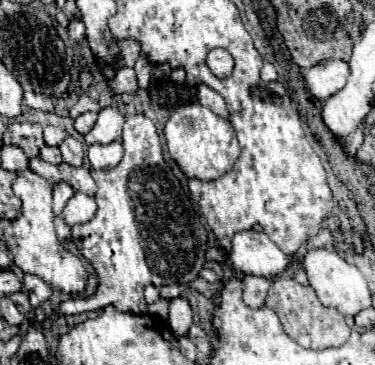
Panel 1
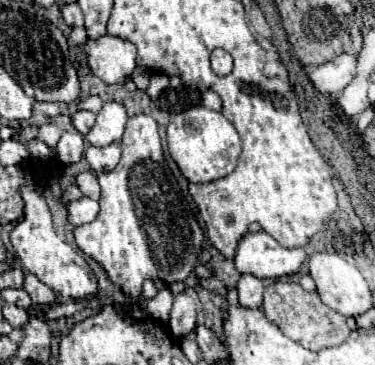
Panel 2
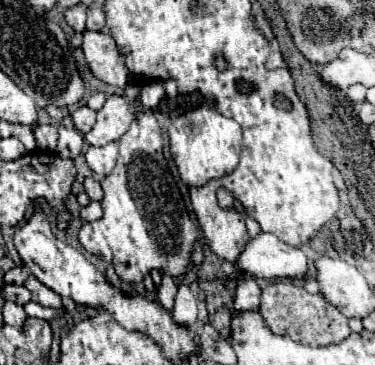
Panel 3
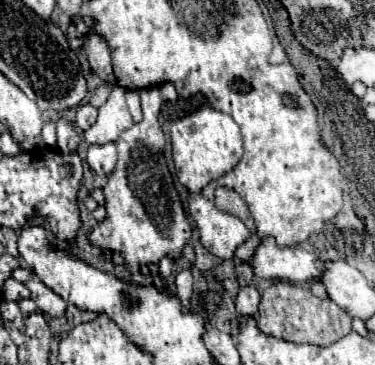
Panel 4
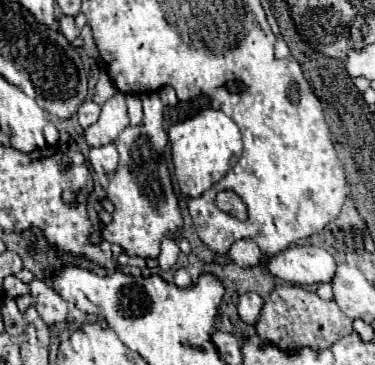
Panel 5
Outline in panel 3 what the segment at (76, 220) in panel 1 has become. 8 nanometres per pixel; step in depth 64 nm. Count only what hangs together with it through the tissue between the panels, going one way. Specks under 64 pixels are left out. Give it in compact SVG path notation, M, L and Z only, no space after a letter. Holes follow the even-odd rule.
M90 202L88 206L82 206L80 208L80 218L84 222L92 222L92 220L98 220L102 216L102 208L100 208L100 202Z

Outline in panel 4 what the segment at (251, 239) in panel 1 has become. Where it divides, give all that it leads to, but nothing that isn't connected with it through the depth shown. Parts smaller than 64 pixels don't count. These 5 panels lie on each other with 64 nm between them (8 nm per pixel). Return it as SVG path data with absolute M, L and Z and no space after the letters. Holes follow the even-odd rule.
M272 236L260 240L250 266L258 278L280 278L294 284L322 276L322 258L298 246L280 248Z

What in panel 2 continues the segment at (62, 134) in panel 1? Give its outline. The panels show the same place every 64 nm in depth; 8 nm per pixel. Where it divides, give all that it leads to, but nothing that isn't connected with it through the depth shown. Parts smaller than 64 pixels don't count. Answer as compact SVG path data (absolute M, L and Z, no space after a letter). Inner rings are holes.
M46 124L46 126L40 126L38 138L40 138L42 142L46 142L48 146L52 146L52 148L54 148L54 146L58 144L60 136L62 136L62 130L60 130L58 126L54 126L54 124Z

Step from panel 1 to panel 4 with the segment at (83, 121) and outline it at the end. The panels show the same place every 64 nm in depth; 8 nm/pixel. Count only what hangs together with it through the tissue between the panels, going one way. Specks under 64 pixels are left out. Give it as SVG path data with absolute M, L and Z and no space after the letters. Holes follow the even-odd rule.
M82 104L82 106L76 108L76 120L74 122L84 132L84 130L88 130L96 122L96 116L98 116L98 110L94 106Z

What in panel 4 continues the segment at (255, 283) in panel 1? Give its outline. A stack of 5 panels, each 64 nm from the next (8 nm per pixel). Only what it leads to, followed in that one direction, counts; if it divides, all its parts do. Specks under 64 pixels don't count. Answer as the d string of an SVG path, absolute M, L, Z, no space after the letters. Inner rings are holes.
M244 286L238 292L236 298L236 312L240 316L254 316L258 312L258 304L260 304L260 292L254 286Z

